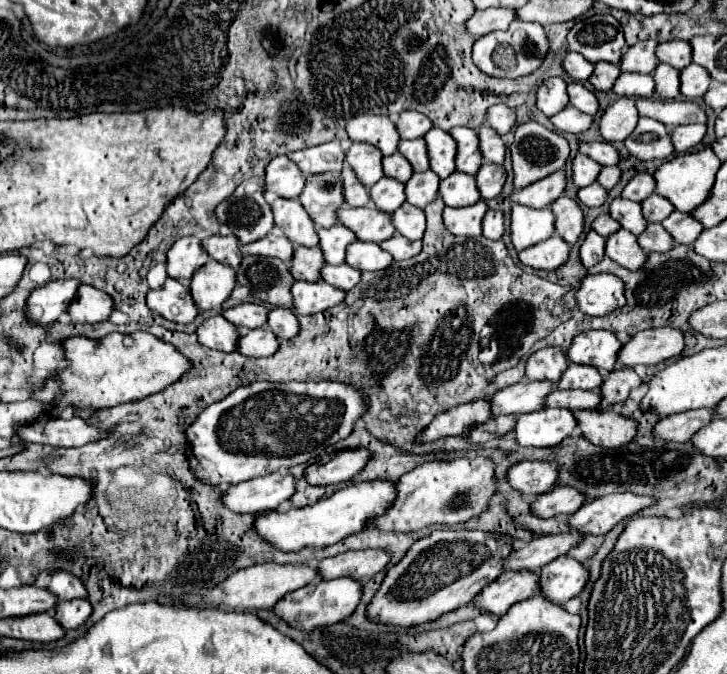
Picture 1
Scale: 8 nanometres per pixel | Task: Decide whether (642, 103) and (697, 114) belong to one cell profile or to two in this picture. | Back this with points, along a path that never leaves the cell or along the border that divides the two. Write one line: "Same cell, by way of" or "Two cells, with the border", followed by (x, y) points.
Same cell, by way of (669, 110)

